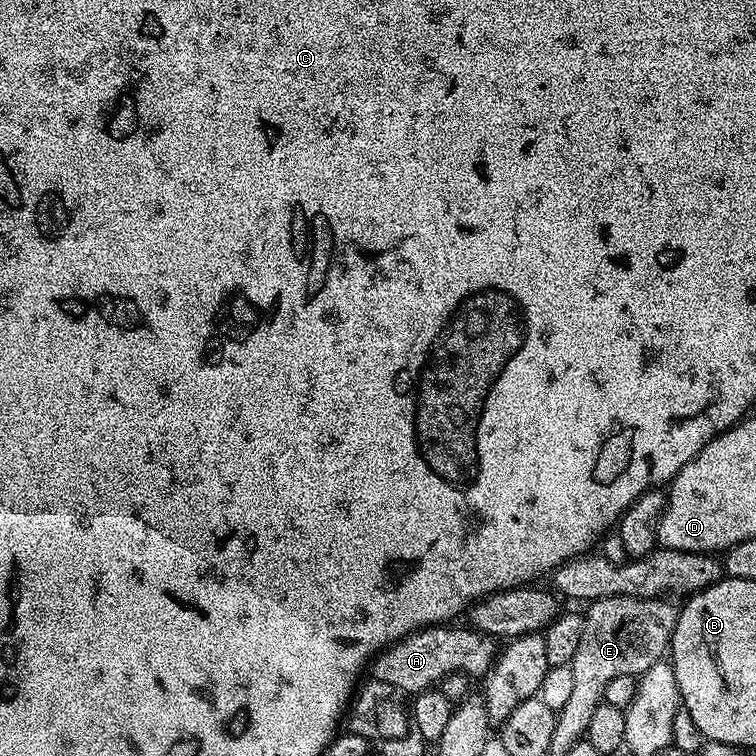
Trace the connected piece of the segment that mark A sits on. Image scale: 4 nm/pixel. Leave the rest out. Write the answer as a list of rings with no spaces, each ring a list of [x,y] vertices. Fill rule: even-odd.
[[[456,626],[422,628],[394,642],[389,648],[384,648],[370,661],[371,679],[386,682],[397,693],[415,694],[439,685],[446,674],[462,672],[469,678],[483,677],[498,655],[497,641],[471,626],[452,627]]]

